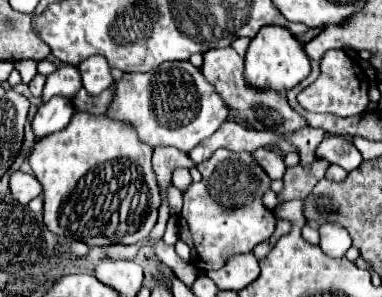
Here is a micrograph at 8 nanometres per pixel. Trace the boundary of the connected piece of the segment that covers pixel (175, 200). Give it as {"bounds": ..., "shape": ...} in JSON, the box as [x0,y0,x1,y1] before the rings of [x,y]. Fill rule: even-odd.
{"bounds":[168,186,182,216],"shape":[[[172,186],[170,192],[168,192],[168,198],[170,198],[170,214],[172,216],[178,216],[180,214],[180,208],[182,208],[182,192]]]}

